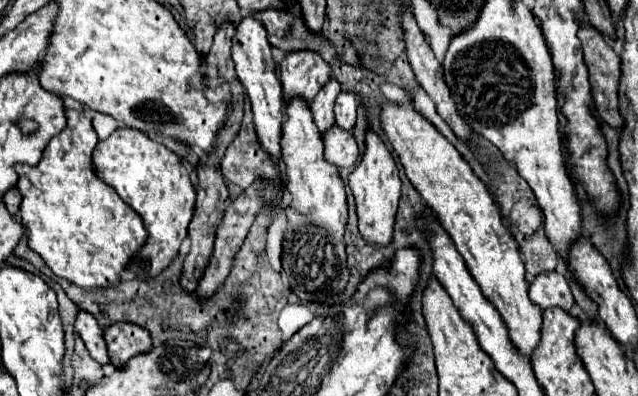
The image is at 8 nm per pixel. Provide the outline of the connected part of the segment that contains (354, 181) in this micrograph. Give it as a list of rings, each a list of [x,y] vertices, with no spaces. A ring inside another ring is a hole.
[[[373,132],[365,138],[365,156],[359,166],[349,174],[349,188],[355,196],[359,234],[373,246],[387,246],[393,240],[393,224],[397,214],[397,202],[401,196],[401,180],[391,152],[385,148],[381,138]]]

